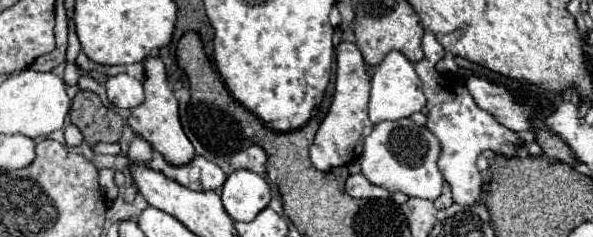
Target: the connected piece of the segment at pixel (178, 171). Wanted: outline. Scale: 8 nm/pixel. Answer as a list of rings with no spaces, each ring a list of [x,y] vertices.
[[[154,154],[152,160],[146,162],[150,170],[158,170],[164,176],[176,180],[178,184],[190,190],[220,190],[226,182],[226,174],[222,168],[204,156],[196,156],[190,164],[184,166],[170,166],[160,154]]]

